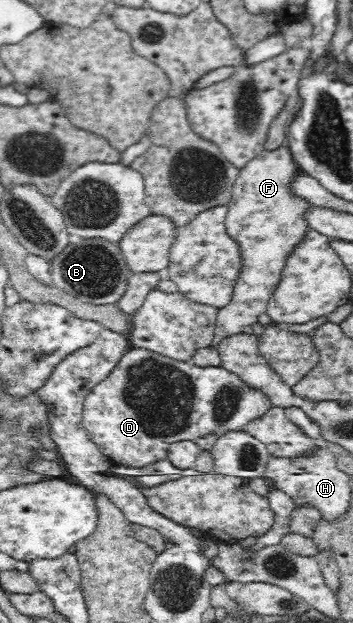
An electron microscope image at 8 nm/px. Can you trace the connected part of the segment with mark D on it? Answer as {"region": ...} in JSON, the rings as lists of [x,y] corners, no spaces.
{"region":[[[130,346],[110,376],[86,396],[82,425],[87,437],[107,457],[108,464],[146,467],[168,458],[174,467],[187,470],[194,467],[195,457],[201,452],[195,442],[198,438],[205,435],[221,436],[230,430],[244,430],[270,407],[271,401],[266,394],[256,388],[250,389],[238,375],[222,367],[197,367],[191,362],[172,359],[150,349]]]}

